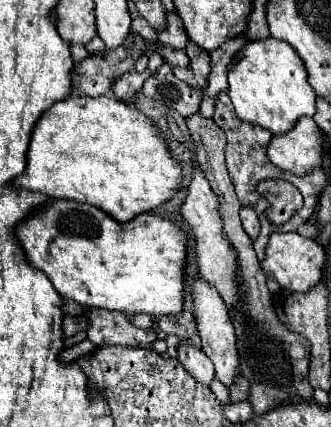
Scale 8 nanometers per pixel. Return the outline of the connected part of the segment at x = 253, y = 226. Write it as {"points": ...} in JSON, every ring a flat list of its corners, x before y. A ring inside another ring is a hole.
{"points":[[242,207,242,209,240,209,240,219,242,219,244,231,248,233,248,237,250,237,250,239,256,239,256,237,258,237,258,231,260,231,260,221,258,221,254,209]]}

